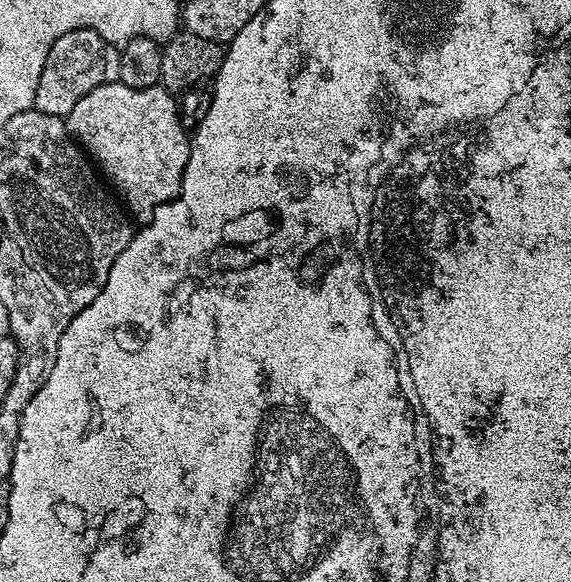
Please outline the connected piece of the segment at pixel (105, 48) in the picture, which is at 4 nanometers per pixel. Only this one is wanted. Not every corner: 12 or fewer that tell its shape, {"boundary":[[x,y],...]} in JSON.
{"boundary":[[91,29],[47,53],[33,107],[69,115],[118,82],[118,44]]}

